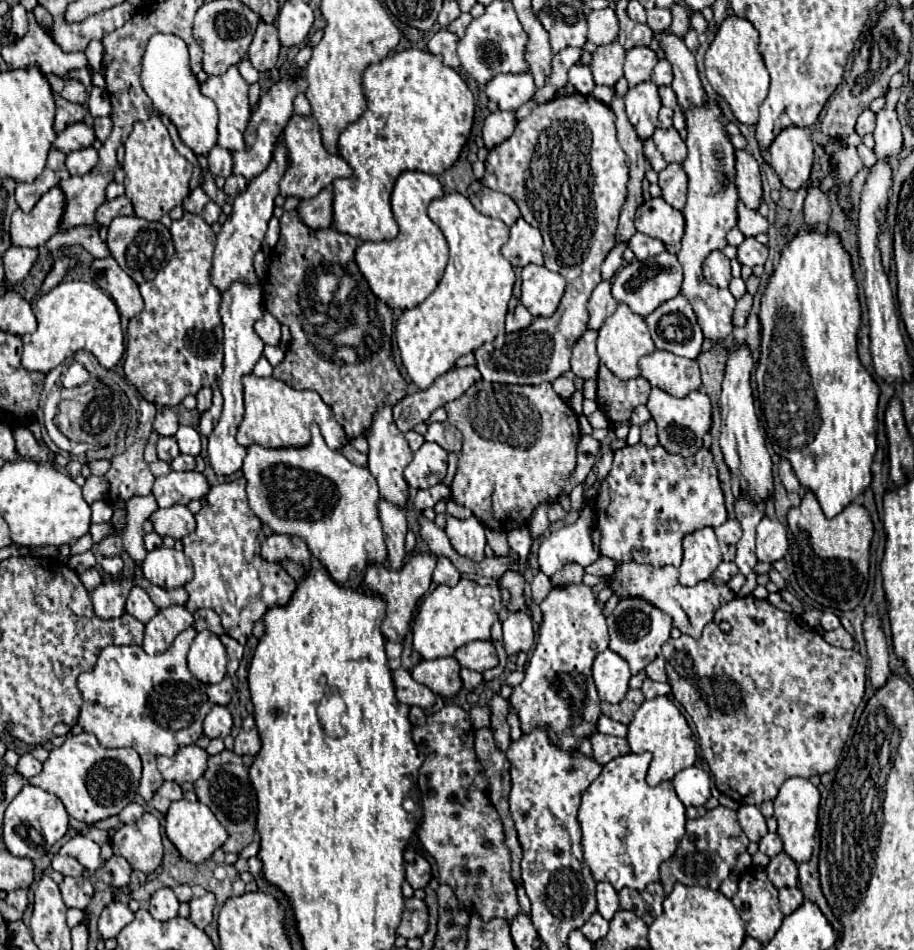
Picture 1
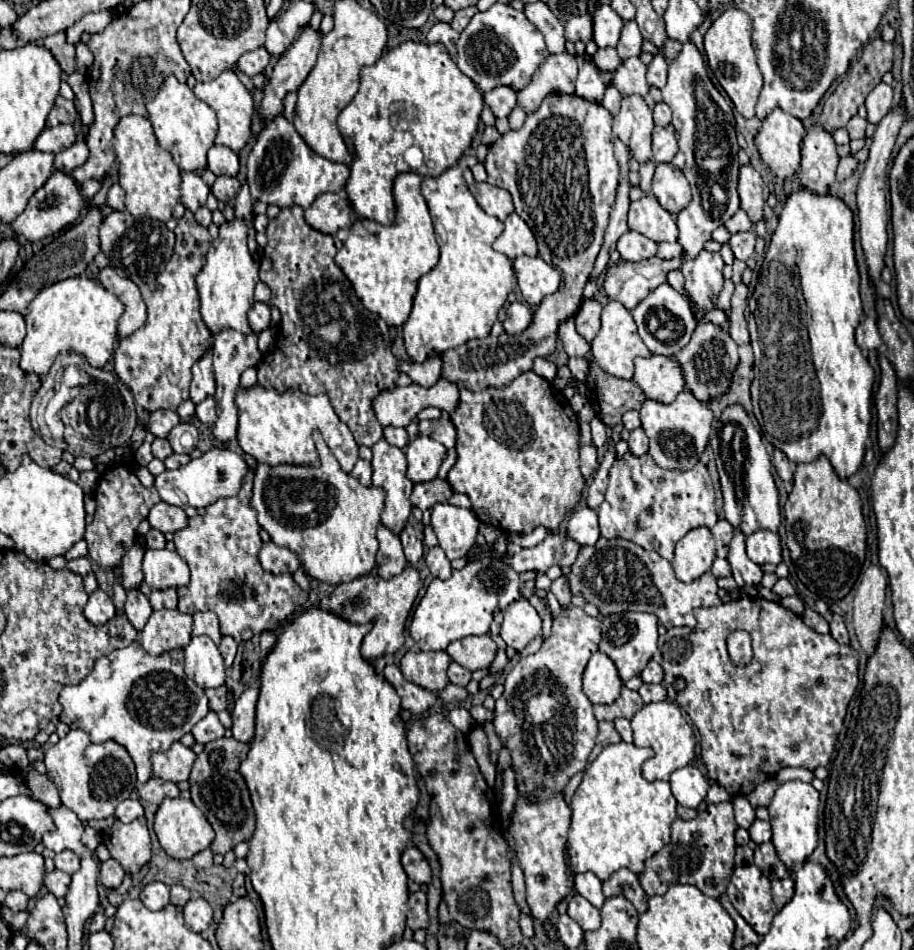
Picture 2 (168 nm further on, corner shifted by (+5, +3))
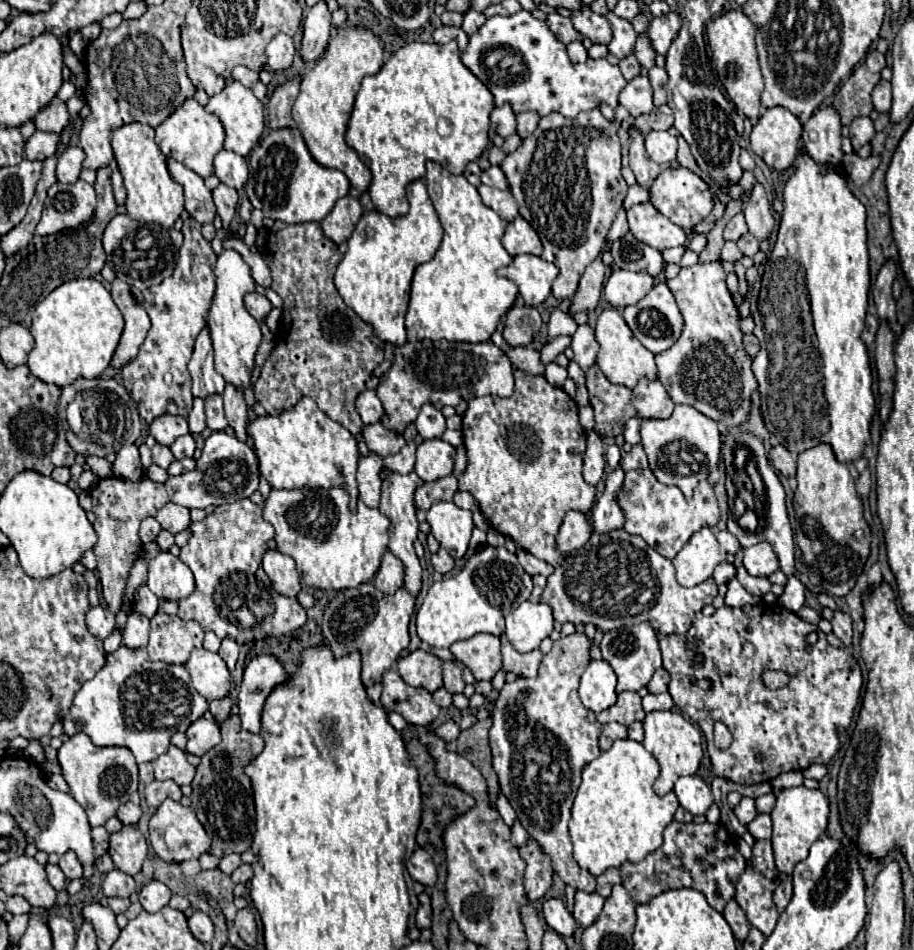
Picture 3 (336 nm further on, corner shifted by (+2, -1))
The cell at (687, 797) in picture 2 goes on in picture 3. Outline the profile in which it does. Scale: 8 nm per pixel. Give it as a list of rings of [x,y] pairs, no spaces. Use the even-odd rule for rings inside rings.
[[[682,776],[678,778],[674,792],[680,800],[680,806],[688,810],[692,816],[706,814],[706,810],[714,804],[712,792],[708,784],[700,776]]]

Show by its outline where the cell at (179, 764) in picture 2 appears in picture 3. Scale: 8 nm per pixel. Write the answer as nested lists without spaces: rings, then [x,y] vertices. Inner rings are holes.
[[[170,746],[166,754],[158,756],[152,762],[152,768],[156,780],[174,780],[180,786],[190,784],[196,774],[196,768],[186,760],[186,754],[176,746]]]

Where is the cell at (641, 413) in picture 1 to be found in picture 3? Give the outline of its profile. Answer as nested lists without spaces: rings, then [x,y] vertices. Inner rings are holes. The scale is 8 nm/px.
[[[634,416],[626,422],[624,438],[626,438],[628,444],[638,444],[640,442],[640,418],[638,416]]]

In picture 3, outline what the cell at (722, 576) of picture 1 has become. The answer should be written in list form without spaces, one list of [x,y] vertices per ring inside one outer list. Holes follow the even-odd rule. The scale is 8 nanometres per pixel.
[[[722,562],[722,564],[716,566],[712,578],[714,578],[718,584],[728,584],[734,576],[736,576],[736,568],[734,568],[734,564],[730,564],[730,562]]]

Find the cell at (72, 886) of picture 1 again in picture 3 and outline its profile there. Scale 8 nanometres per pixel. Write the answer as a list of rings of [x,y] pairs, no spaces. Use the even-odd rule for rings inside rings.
[[[46,864],[46,872],[48,872],[48,882],[50,882],[50,886],[52,886],[56,892],[62,892],[62,890],[66,890],[66,884],[68,884],[68,880],[66,880],[64,872],[62,872],[58,866]]]

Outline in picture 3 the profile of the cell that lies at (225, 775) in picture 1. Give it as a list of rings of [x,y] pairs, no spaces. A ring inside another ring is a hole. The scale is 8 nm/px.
[[[238,716],[228,718],[222,726],[222,742],[202,756],[196,768],[196,778],[192,780],[192,810],[212,838],[210,854],[222,858],[232,852],[250,850],[254,838],[254,796],[250,788],[250,778],[244,774],[244,764],[248,764],[256,754],[262,752],[264,740],[258,734],[250,734],[240,728]]]

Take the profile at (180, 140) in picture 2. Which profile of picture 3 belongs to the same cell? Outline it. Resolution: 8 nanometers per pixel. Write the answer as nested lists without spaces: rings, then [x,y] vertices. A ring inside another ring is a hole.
[[[186,98],[160,126],[156,126],[156,144],[160,146],[160,150],[168,158],[184,164],[202,178],[208,178],[214,172],[212,160],[222,150],[222,140],[224,128],[220,120],[214,114],[208,114],[194,98]]]

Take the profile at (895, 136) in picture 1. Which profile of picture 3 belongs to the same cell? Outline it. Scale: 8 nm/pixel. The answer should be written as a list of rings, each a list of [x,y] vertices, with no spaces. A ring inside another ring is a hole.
[[[880,80],[872,92],[872,104],[874,104],[874,110],[880,112],[880,114],[886,114],[890,110],[890,104],[892,104],[892,86],[890,82],[886,80]]]

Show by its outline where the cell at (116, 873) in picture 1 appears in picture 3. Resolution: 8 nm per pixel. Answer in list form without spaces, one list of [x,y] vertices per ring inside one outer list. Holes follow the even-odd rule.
[[[114,868],[112,872],[106,874],[104,884],[102,884],[102,892],[106,896],[122,896],[122,898],[128,898],[134,892],[134,878],[128,876],[126,872]]]

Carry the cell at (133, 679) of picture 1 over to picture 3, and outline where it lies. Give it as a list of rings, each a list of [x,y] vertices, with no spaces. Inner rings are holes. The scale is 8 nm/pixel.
[[[120,646],[116,652],[106,656],[106,664],[92,680],[86,680],[78,694],[72,700],[68,714],[62,716],[64,732],[74,736],[84,732],[96,746],[124,746],[130,748],[136,762],[152,762],[160,754],[164,754],[170,746],[170,738],[176,732],[186,732],[190,724],[202,718],[208,712],[208,700],[196,692],[190,682],[190,674],[184,664],[166,664],[166,662],[152,662],[146,654],[146,648],[128,648]]]

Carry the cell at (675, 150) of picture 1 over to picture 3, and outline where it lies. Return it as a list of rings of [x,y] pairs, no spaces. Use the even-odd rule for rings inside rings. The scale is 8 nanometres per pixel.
[[[650,132],[646,136],[646,150],[660,166],[670,166],[676,160],[676,136],[670,132]]]

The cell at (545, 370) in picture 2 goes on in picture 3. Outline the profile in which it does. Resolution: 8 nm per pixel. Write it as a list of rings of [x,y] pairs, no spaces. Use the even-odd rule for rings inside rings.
[[[498,331],[492,335],[491,341],[494,342],[496,346],[500,346],[500,348],[510,356],[514,368],[526,370],[528,374],[544,374],[546,366],[544,366],[542,358],[540,358],[540,352],[538,352],[538,350],[532,350],[532,348],[528,348],[528,346],[526,346],[526,348],[510,348],[510,346],[504,342],[502,334]]]

